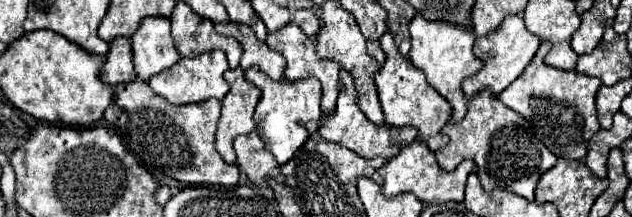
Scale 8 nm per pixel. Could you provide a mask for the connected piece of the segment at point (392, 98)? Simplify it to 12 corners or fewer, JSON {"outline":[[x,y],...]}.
{"outline":[[381,36],[387,60],[375,74],[385,124],[415,126],[437,152],[449,102]]}

